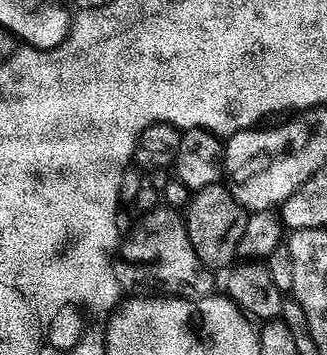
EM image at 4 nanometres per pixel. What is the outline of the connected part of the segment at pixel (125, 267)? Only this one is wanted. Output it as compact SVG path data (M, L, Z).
M159 204L134 223L121 239L114 264L116 280L123 291L191 300L208 298L215 293L215 271L202 264L189 239L186 219L177 209Z

